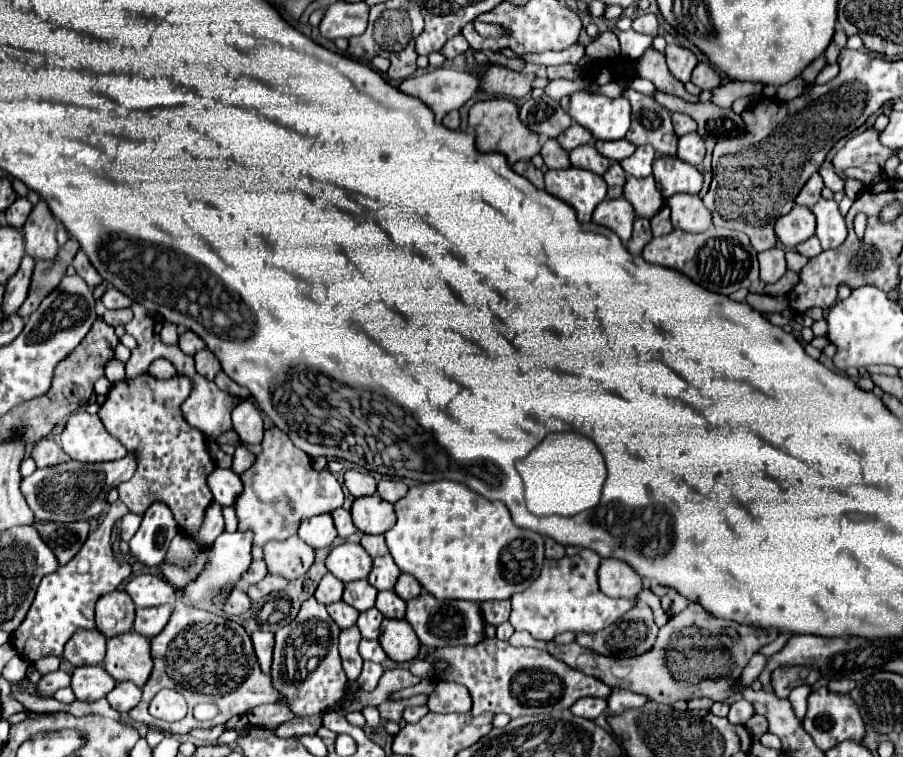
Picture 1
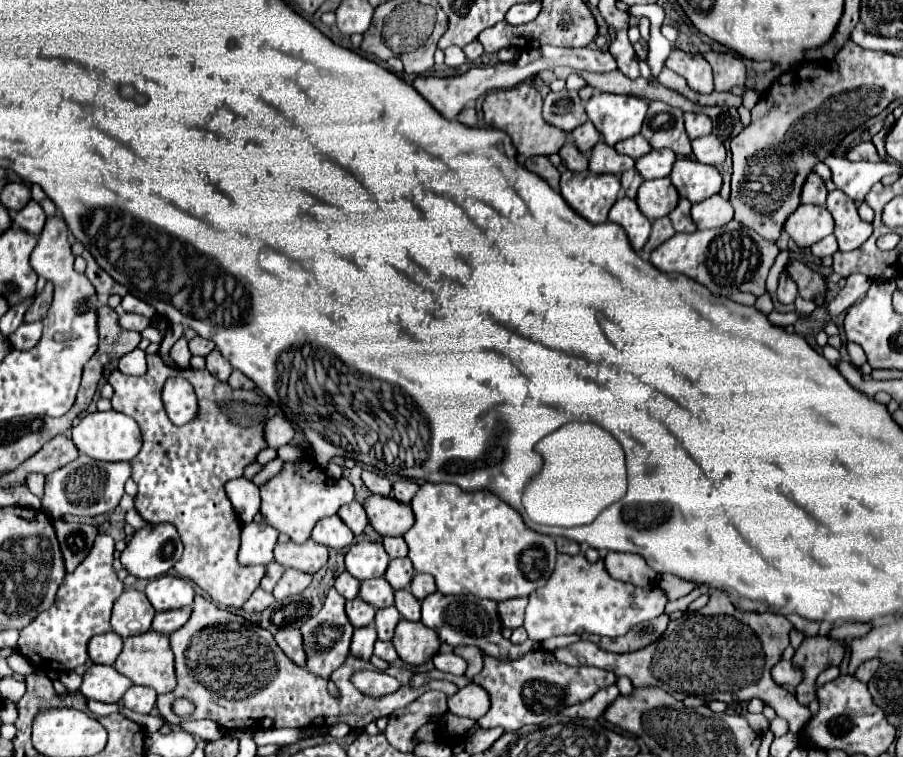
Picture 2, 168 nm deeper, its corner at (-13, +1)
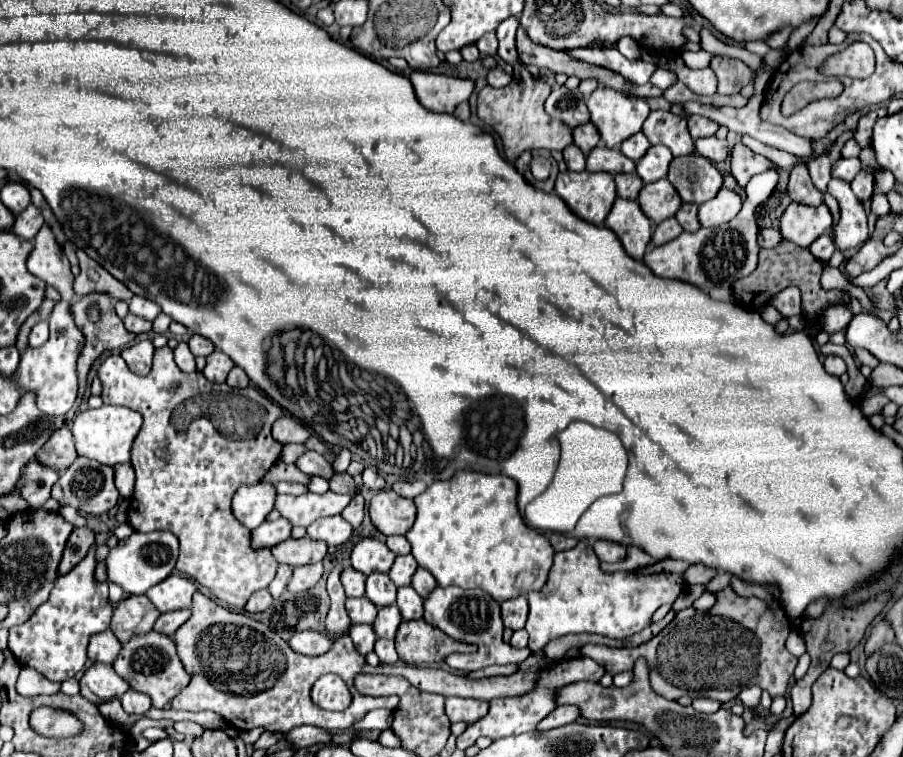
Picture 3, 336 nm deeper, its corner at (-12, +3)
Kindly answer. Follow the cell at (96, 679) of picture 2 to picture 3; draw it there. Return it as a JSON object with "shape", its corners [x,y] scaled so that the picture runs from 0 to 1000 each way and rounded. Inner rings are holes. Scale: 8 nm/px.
{"shape":[[[103,876],[90,894],[90,918],[101,929],[114,929],[123,923],[132,923],[141,910],[141,900],[136,900],[123,878]]]}

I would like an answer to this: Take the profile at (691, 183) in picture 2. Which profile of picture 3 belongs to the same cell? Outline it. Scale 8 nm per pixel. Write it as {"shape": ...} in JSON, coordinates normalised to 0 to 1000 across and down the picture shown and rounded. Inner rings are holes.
{"shape":[[[774,202],[748,207],[741,218],[739,236],[759,268],[772,271],[790,263],[801,244],[801,231],[796,223]]]}

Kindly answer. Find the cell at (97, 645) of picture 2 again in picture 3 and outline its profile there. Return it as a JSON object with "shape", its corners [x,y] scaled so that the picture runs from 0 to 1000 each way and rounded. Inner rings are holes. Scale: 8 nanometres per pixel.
{"shape":[[[118,831],[118,834],[112,834],[112,836],[101,841],[99,855],[96,855],[96,868],[101,873],[107,873],[107,876],[125,878],[125,873],[132,865],[132,860],[134,860],[132,844],[125,839],[123,831]]]}

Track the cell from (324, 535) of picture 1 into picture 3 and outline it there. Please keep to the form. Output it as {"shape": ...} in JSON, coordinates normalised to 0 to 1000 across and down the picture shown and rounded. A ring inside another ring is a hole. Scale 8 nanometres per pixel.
{"shape":[[[369,680],[369,683],[360,683],[360,686],[351,686],[347,694],[340,696],[340,707],[344,712],[351,715],[360,715],[362,720],[380,720],[382,715],[386,715],[391,699],[389,694],[378,683],[378,680]]]}

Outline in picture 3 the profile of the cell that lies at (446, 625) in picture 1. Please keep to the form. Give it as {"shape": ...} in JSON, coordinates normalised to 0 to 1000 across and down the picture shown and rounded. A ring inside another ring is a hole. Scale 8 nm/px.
{"shape":[[[484,775],[477,781],[477,786],[471,791],[471,812],[468,818],[495,836],[497,841],[515,849],[526,849],[530,860],[526,863],[526,873],[504,873],[497,876],[497,881],[508,886],[528,886],[542,878],[561,878],[561,876],[577,876],[581,873],[588,860],[570,857],[557,847],[557,820],[555,820],[555,804],[553,797],[539,786],[535,778],[511,778],[511,775]]]}

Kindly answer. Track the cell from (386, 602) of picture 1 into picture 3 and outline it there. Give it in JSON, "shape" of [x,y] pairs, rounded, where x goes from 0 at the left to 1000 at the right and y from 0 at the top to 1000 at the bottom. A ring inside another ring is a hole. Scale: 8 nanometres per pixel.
{"shape":[[[444,775],[440,783],[440,802],[444,804],[446,820],[457,820],[468,815],[468,791],[457,775]]]}

